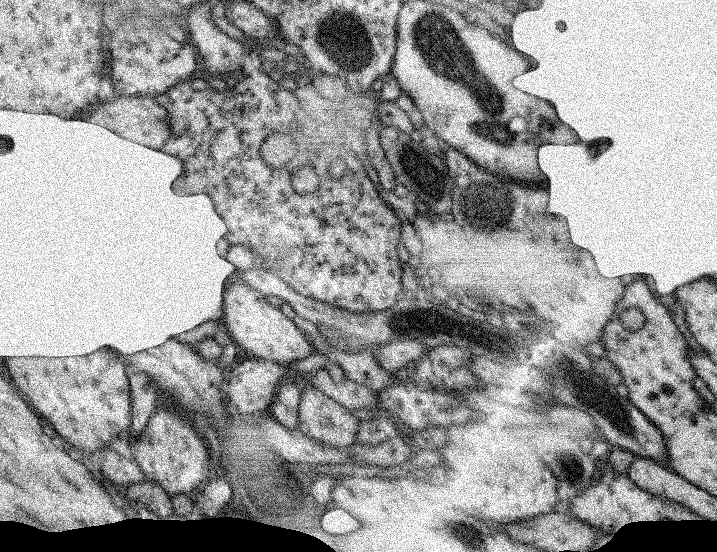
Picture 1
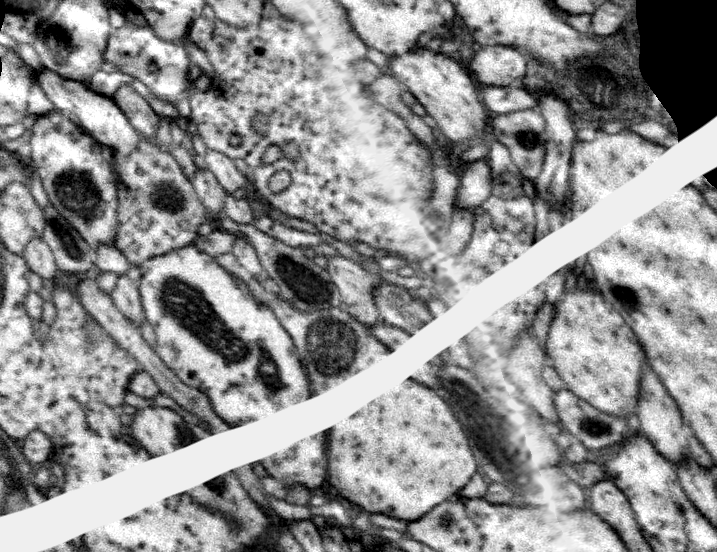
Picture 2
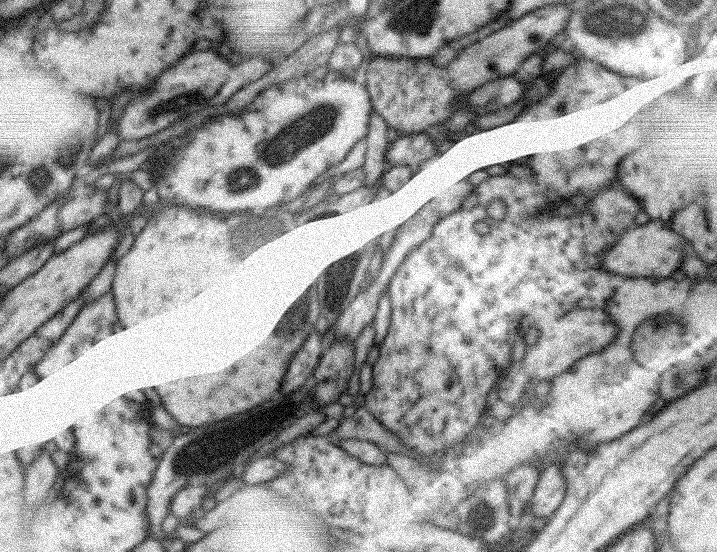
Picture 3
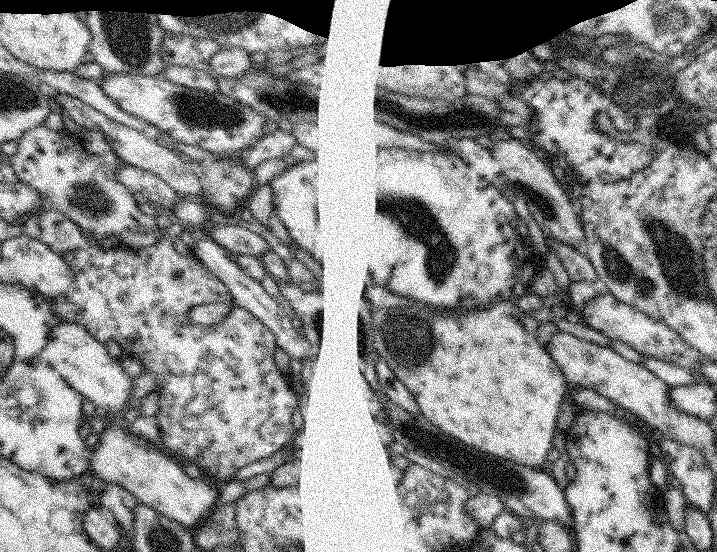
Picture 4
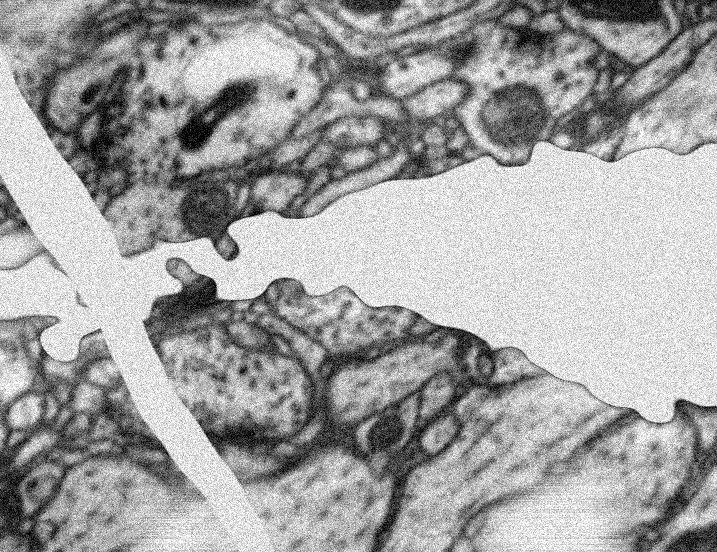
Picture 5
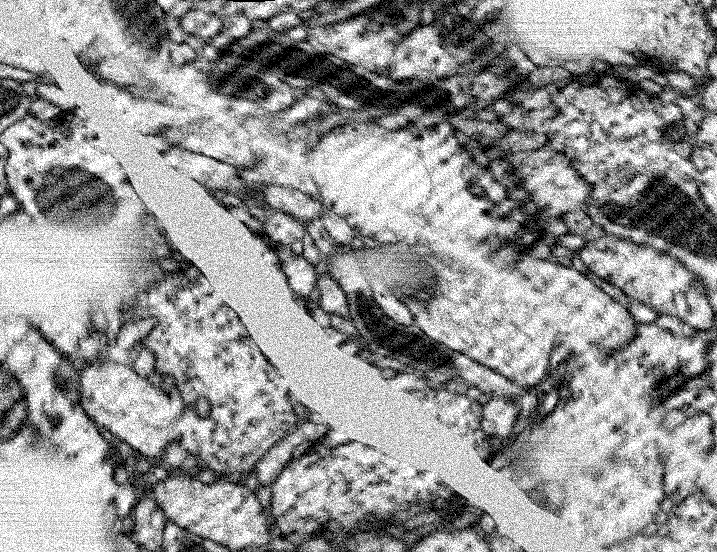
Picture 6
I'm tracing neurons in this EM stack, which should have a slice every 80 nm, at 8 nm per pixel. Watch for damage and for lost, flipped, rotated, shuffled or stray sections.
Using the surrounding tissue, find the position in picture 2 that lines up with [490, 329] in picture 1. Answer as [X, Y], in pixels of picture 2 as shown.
[469, 360]

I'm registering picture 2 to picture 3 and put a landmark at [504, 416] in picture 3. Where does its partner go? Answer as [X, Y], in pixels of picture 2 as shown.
[413, 101]

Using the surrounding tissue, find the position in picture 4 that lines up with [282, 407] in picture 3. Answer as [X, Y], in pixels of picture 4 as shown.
[434, 440]

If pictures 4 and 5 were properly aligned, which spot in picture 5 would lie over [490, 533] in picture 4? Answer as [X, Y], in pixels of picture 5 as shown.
[108, 403]

